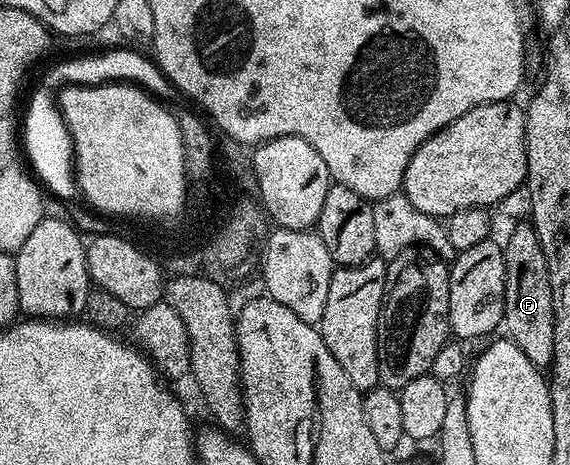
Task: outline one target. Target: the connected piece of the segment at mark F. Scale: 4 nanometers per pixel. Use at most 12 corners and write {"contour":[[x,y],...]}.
{"contour":[[533,224],[504,241],[504,329],[554,359],[554,296]]}

